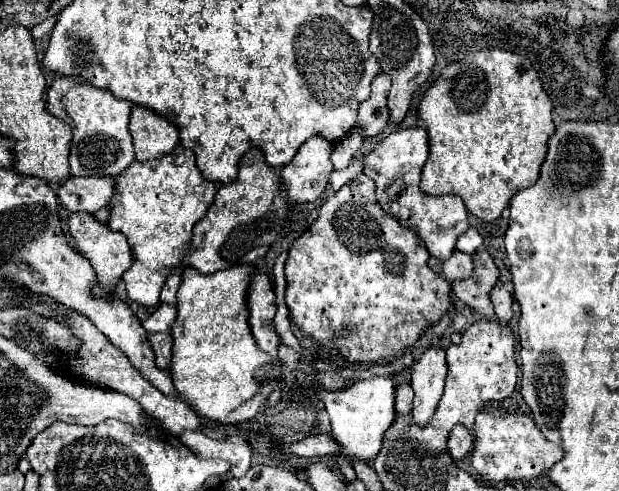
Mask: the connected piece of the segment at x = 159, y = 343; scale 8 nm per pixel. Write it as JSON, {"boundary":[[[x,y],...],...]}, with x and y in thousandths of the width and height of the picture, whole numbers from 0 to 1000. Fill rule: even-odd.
{"boundary":[[[244,678],[244,682],[237,682],[237,695],[241,695],[241,703],[247,707],[247,719],[250,719],[250,747],[270,752],[273,727],[276,727],[273,678]]]}

